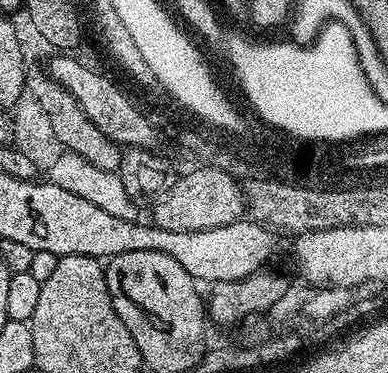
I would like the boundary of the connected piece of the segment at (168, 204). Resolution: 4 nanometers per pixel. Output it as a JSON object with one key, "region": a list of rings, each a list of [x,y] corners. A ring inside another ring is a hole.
{"region":[[[211,166],[193,168],[188,173],[186,178],[178,177],[177,183],[152,203],[152,225],[171,232],[199,232],[223,228],[246,213],[243,186],[237,178]]]}

